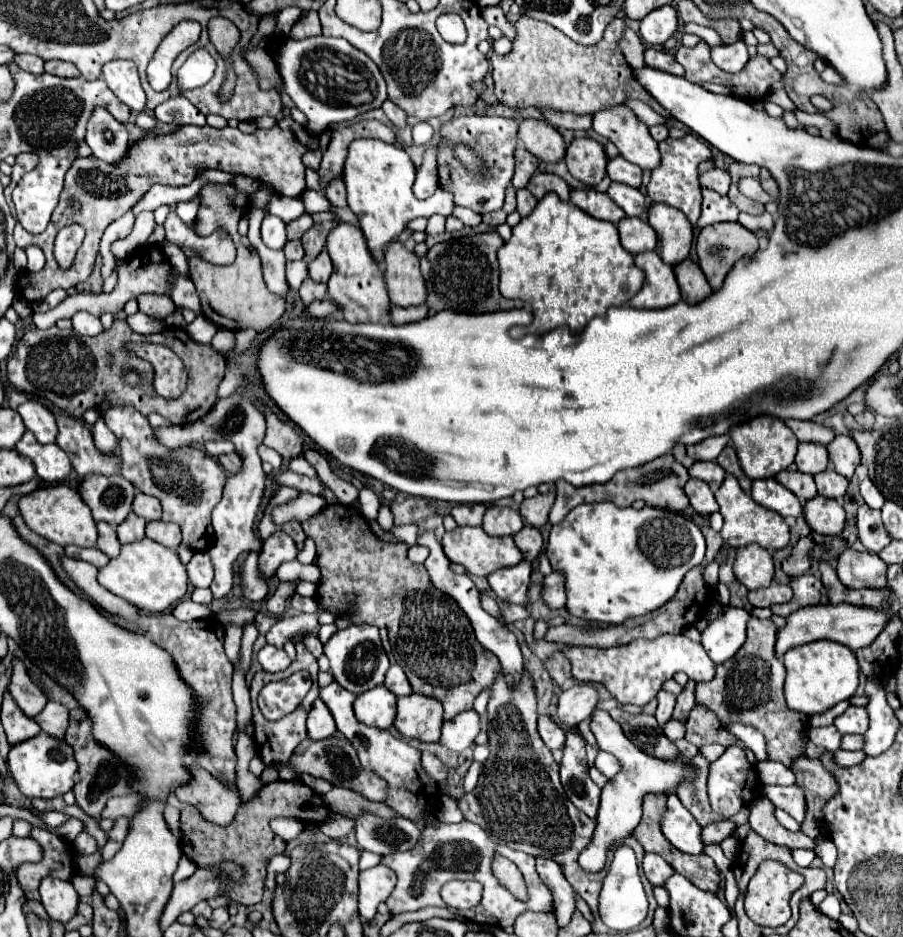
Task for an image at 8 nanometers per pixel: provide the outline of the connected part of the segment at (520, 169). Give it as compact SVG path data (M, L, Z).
M522 145L516 149L516 173L514 173L514 179L512 179L512 185L514 189L524 189L530 181L530 177L536 173L538 169L538 159L526 151Z

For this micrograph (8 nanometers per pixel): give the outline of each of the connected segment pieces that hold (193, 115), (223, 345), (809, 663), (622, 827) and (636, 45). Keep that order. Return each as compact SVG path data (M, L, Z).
M174 97L164 101L154 109L154 115L162 123L174 123L174 125L195 125L204 127L206 117L188 101L182 97Z
M218 329L218 333L214 335L214 339L212 339L212 343L210 343L210 347L216 351L216 353L220 353L220 355L226 355L232 347L234 347L234 343L236 343L236 337L234 337L234 331L230 331L230 329Z
M814 641L802 647L788 649L782 657L786 665L786 685L784 695L790 709L800 711L804 715L824 713L840 701L850 699L858 689L858 673L860 667L856 663L854 653L834 641Z
M596 709L592 723L590 723L590 731L596 737L598 749L600 751L608 751L612 755L616 755L616 759L622 763L622 771L608 781L608 785L602 789L602 799L600 799L600 811L596 817L596 829L594 829L594 841L588 843L588 847L580 853L580 867L586 873L598 873L604 869L606 865L606 853L620 841L632 835L632 831L638 827L638 821L642 817L642 799L648 793L668 793L668 789L678 787L684 777L688 777L692 773L690 765L686 759L674 759L674 761L660 761L654 759L650 755L646 755L644 751L640 751L638 747L634 747L634 743L630 743L618 721L614 721L606 711Z
M626 29L626 31L624 31L624 35L622 35L620 41L618 41L618 47L620 47L624 59L628 61L628 65L630 65L632 69L638 69L638 67L644 67L644 65L646 65L644 59L642 59L642 55L644 55L644 45L642 45L640 37L638 37L632 29Z

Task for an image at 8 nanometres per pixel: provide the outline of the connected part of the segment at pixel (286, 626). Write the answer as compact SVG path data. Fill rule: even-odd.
M318 609L316 613L312 614L302 613L300 615L294 615L294 617L279 619L278 623L268 631L266 641L268 641L270 645L274 645L274 647L284 647L286 641L290 641L290 639L296 641L296 639L300 639L302 635L312 633L312 631L318 627L316 617L318 617L320 611L322 611L322 609Z

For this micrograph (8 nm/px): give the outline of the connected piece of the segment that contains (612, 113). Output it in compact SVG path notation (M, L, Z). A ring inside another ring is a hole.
M626 105L594 113L592 129L612 141L620 155L642 171L654 171L660 165L658 143L650 139L648 127L640 123Z

